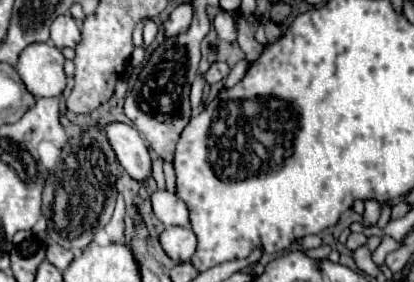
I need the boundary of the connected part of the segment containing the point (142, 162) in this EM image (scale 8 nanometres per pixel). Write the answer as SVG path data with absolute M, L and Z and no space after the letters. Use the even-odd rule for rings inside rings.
M111 123L105 127L105 133L127 175L145 183L151 177L151 155L139 131L125 123Z

